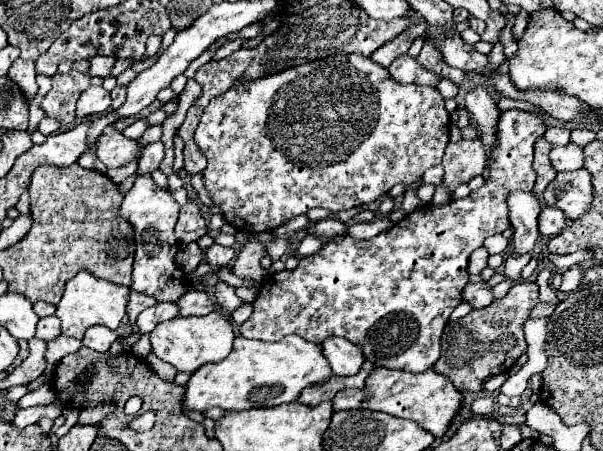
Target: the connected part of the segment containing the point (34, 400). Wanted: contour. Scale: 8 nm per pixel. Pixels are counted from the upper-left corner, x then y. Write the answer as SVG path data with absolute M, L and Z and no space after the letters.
M34 390L34 392L30 392L30 394L26 394L26 396L22 396L18 402L16 402L16 406L18 408L30 408L30 406L40 406L40 404L50 404L54 400L54 394L52 394L52 390Z

